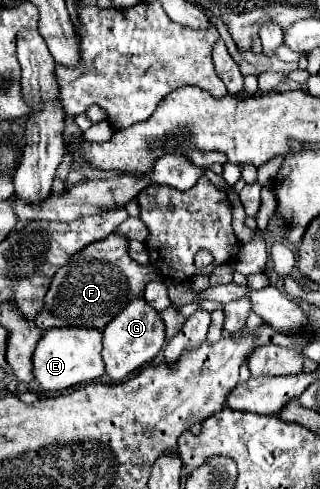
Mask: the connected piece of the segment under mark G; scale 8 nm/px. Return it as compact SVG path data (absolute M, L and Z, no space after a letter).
M144 299L130 301L130 305L126 305L126 309L122 309L122 313L118 313L118 317L114 317L114 321L110 321L104 329L102 357L106 363L108 377L114 381L126 379L132 371L150 363L162 349L164 341L166 341L166 333L160 313Z

